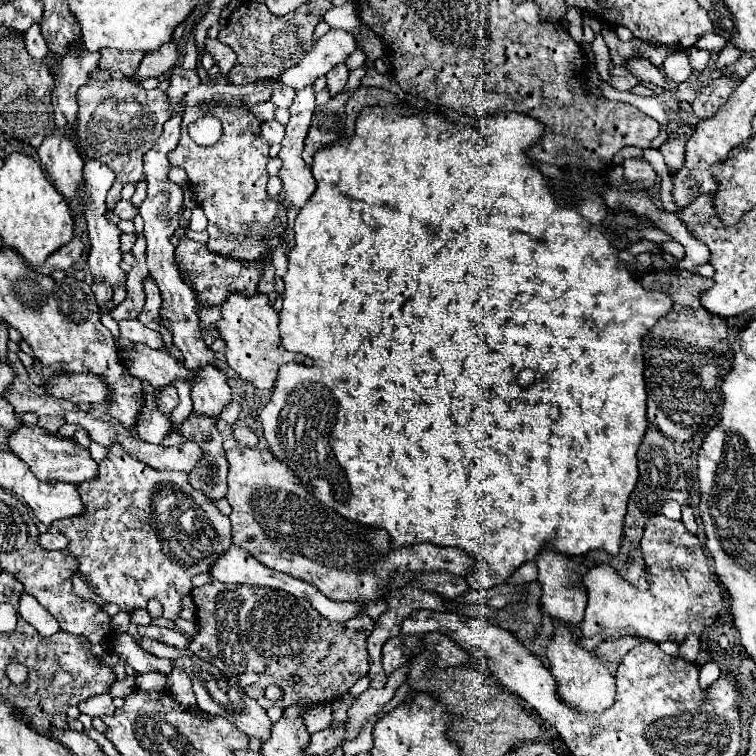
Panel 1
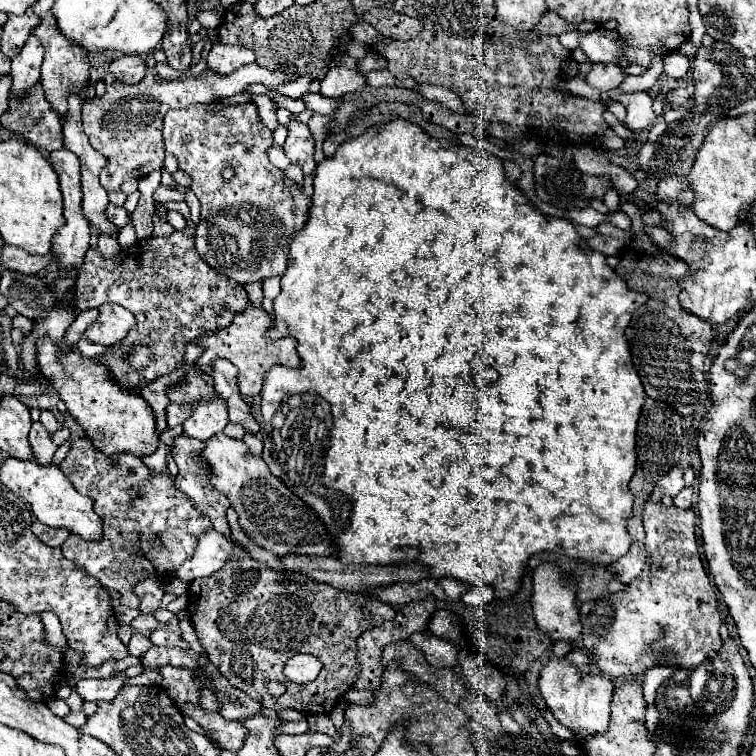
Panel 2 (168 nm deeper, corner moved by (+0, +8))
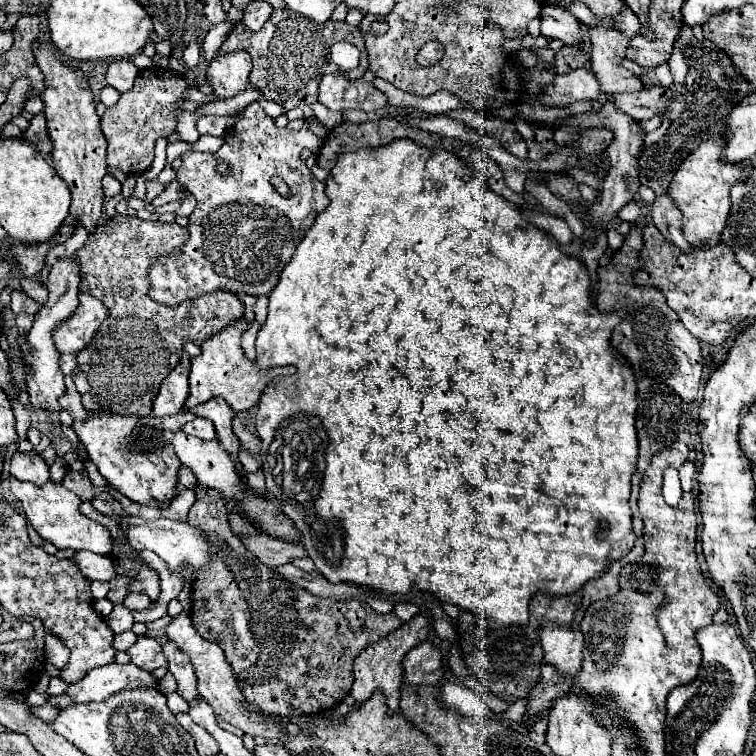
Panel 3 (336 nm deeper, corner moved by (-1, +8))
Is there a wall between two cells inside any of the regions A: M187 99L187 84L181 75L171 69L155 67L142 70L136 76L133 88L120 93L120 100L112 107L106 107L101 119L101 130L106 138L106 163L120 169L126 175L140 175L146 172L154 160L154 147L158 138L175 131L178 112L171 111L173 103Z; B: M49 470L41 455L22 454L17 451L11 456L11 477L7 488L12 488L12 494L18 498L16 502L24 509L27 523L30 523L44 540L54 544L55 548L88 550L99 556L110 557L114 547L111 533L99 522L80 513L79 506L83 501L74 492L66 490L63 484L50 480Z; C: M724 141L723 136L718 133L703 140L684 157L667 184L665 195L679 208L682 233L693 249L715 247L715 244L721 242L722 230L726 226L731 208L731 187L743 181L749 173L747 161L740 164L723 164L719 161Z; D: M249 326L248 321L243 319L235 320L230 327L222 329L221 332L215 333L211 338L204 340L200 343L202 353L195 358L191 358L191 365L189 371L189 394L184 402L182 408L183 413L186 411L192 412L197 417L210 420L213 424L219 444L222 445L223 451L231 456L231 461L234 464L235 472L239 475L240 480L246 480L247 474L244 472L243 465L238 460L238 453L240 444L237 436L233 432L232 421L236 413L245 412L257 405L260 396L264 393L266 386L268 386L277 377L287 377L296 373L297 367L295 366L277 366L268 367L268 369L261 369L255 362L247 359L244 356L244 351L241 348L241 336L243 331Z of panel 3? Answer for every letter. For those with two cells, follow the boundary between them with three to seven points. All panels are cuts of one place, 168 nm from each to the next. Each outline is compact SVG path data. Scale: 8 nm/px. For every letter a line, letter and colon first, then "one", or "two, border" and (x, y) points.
A: one
B: two, border (11, 477), (19, 481), (30, 481), (38, 486), (49, 480)
C: one
D: two, border (189, 411), (198, 403), (205, 402), (210, 398), (222, 398), (235, 413)

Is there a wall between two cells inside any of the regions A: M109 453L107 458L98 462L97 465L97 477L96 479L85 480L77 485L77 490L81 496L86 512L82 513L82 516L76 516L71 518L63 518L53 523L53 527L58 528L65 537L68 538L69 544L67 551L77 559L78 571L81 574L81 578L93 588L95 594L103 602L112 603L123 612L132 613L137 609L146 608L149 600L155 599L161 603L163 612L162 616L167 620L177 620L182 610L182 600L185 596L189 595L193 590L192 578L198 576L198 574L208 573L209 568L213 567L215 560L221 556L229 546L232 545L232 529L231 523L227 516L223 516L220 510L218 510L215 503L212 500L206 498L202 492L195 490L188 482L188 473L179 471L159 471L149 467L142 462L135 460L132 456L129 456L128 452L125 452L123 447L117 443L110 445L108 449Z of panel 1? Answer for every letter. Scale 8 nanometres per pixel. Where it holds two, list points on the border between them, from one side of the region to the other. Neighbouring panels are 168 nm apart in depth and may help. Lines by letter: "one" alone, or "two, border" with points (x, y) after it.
A: one

